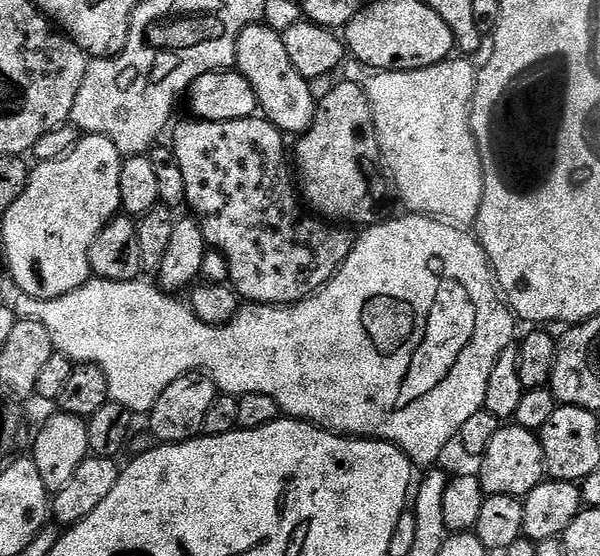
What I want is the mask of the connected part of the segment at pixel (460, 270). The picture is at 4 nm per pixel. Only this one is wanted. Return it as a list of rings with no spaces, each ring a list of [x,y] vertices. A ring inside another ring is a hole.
[[[453,56],[453,57],[450,57],[450,58],[449,58],[449,59],[448,59],[448,60],[446,60],[446,61],[444,61],[444,62],[439,62],[439,63],[436,63],[436,64],[434,64],[434,66],[431,66],[431,67],[423,67],[423,68],[419,68],[419,69],[418,69],[418,70],[413,70],[413,71],[383,71],[383,70],[373,70],[373,69],[366,69],[366,67],[365,67],[365,66],[364,66],[364,64],[363,64],[363,63],[361,63],[361,62],[358,62],[358,61],[356,61],[356,60],[349,60],[349,61],[346,61],[346,62],[345,62],[345,63],[344,63],[344,66],[343,66],[343,74],[344,74],[344,77],[345,77],[345,78],[346,78],[346,79],[348,79],[348,81],[350,81],[350,82],[354,82],[354,83],[355,83],[355,84],[359,84],[359,85],[360,85],[360,86],[361,86],[361,87],[362,87],[362,88],[363,88],[363,92],[364,92],[364,93],[365,93],[365,95],[366,95],[366,96],[367,96],[367,100],[368,100],[368,101],[369,101],[369,103],[370,103],[370,104],[371,104],[371,112],[372,112],[372,113],[373,113],[373,115],[374,115],[374,116],[375,116],[375,128],[376,128],[376,129],[377,129],[377,143],[378,143],[378,144],[380,144],[380,146],[381,146],[381,152],[382,152],[382,155],[383,155],[383,162],[386,162],[386,164],[387,164],[387,165],[389,165],[389,170],[390,170],[390,172],[391,172],[391,173],[393,173],[393,182],[394,182],[394,184],[395,184],[395,185],[397,185],[397,190],[398,190],[398,192],[399,192],[399,193],[401,193],[401,198],[402,198],[402,200],[403,200],[403,201],[405,201],[405,206],[406,206],[406,208],[407,208],[407,209],[409,209],[409,210],[414,210],[414,212],[415,212],[415,213],[417,213],[417,214],[426,214],[426,216],[427,216],[427,217],[429,217],[429,218],[425,218],[425,219],[421,219],[421,218],[420,218],[420,216],[419,216],[419,215],[417,215],[417,214],[413,214],[413,215],[411,215],[411,216],[410,216],[410,218],[393,218],[393,219],[391,219],[391,220],[390,220],[390,222],[388,222],[388,220],[382,220],[382,221],[380,221],[380,222],[378,222],[378,223],[377,223],[377,225],[375,225],[375,226],[370,226],[370,227],[368,227],[368,229],[366,229],[366,230],[365,230],[365,231],[364,231],[364,233],[362,233],[362,234],[365,234],[365,235],[363,235],[363,236],[362,236],[362,238],[360,238],[360,237],[358,237],[358,238],[357,238],[357,239],[356,239],[356,241],[354,241],[354,244],[353,244],[353,251],[351,251],[351,252],[350,252],[350,254],[349,254],[349,255],[348,255],[348,256],[347,256],[347,260],[346,260],[346,261],[345,261],[345,263],[344,263],[344,264],[343,264],[343,265],[342,265],[342,266],[341,266],[341,267],[340,267],[340,268],[339,268],[339,269],[337,269],[337,275],[336,275],[336,276],[334,276],[334,278],[332,278],[332,280],[331,280],[331,281],[330,281],[330,282],[329,282],[329,283],[328,283],[328,284],[326,284],[326,286],[324,286],[324,288],[323,288],[323,289],[322,289],[322,290],[318,290],[318,291],[317,291],[317,293],[315,293],[315,294],[313,294],[313,295],[312,295],[312,296],[311,296],[311,297],[310,297],[310,298],[304,298],[304,300],[302,300],[302,301],[301,301],[301,302],[295,302],[295,303],[293,303],[293,305],[291,305],[291,306],[263,306],[263,305],[260,305],[260,304],[249,304],[249,305],[246,305],[246,306],[245,306],[245,307],[244,307],[244,308],[242,308],[242,309],[240,309],[240,310],[238,310],[238,311],[237,311],[237,315],[236,315],[236,317],[234,317],[234,318],[232,318],[232,319],[231,319],[231,320],[230,320],[230,321],[229,321],[229,323],[228,323],[228,324],[226,324],[226,325],[225,325],[225,326],[212,326],[212,325],[211,325],[211,324],[207,324],[207,323],[206,323],[206,322],[201,322],[201,321],[200,321],[200,320],[199,320],[199,316],[198,316],[198,315],[197,315],[197,313],[195,313],[195,312],[194,312],[194,310],[193,310],[193,309],[192,309],[192,308],[190,308],[190,307],[189,307],[189,306],[188,306],[188,305],[186,305],[186,303],[185,303],[185,306],[184,306],[184,304],[183,304],[183,303],[181,303],[181,302],[176,302],[176,300],[175,300],[175,299],[173,299],[173,298],[176,298],[176,297],[173,297],[173,296],[170,296],[170,295],[169,295],[169,294],[168,294],[168,293],[166,293],[166,291],[164,291],[164,290],[162,290],[162,289],[161,289],[161,287],[160,287],[160,285],[157,285],[157,284],[154,284],[154,283],[153,283],[153,286],[152,286],[152,284],[151,284],[151,283],[149,283],[149,282],[145,282],[145,281],[146,281],[146,280],[138,280],[138,281],[135,281],[135,282],[112,282],[112,281],[111,281],[111,280],[103,280],[103,279],[102,279],[102,278],[95,278],[95,277],[90,277],[90,279],[89,279],[89,281],[88,281],[88,282],[84,282],[84,284],[82,284],[82,286],[80,286],[80,287],[79,287],[79,289],[77,289],[77,290],[76,290],[76,291],[75,291],[75,292],[67,292],[67,293],[66,293],[66,294],[64,294],[64,295],[63,295],[63,296],[59,296],[59,297],[58,297],[58,298],[27,298],[27,297],[22,297],[22,298],[21,298],[21,299],[20,299],[20,301],[21,301],[21,306],[20,306],[20,305],[19,305],[19,310],[20,310],[20,313],[21,313],[21,314],[22,314],[22,315],[24,315],[24,317],[27,317],[27,318],[33,318],[33,319],[34,319],[34,320],[35,320],[35,321],[36,321],[36,322],[38,322],[38,323],[39,323],[39,324],[43,324],[43,325],[44,325],[44,326],[45,326],[45,327],[46,327],[46,328],[47,328],[47,332],[51,332],[51,340],[52,340],[52,341],[53,341],[53,348],[54,348],[54,351],[56,351],[56,353],[59,353],[59,354],[66,354],[66,356],[67,356],[67,357],[69,357],[69,358],[70,358],[70,359],[71,359],[71,361],[73,361],[73,362],[74,362],[74,363],[75,363],[75,364],[84,364],[84,365],[86,365],[86,366],[97,366],[97,367],[98,367],[98,368],[100,368],[100,369],[101,369],[101,371],[102,371],[102,372],[104,372],[104,373],[105,373],[105,375],[106,375],[106,376],[107,376],[107,384],[108,384],[108,385],[109,385],[109,397],[110,397],[110,399],[112,399],[112,401],[114,401],[114,402],[118,402],[118,403],[119,403],[119,404],[123,404],[123,408],[127,408],[127,409],[128,409],[128,410],[130,410],[130,411],[131,411],[131,412],[132,412],[132,413],[133,413],[133,414],[134,414],[134,415],[137,415],[137,416],[140,416],[140,414],[141,414],[141,416],[145,416],[145,415],[148,415],[148,412],[149,412],[149,409],[150,409],[150,408],[152,408],[152,406],[153,406],[153,405],[154,405],[154,404],[155,404],[155,400],[159,400],[159,396],[163,396],[163,392],[164,392],[164,391],[165,391],[165,389],[167,389],[167,387],[168,387],[168,386],[170,386],[170,385],[171,385],[171,384],[175,384],[175,380],[179,380],[179,379],[180,379],[180,378],[182,378],[182,376],[183,376],[183,375],[185,375],[185,374],[195,374],[195,373],[198,373],[198,372],[200,372],[200,373],[203,373],[203,374],[207,374],[207,375],[209,375],[209,377],[210,377],[210,378],[212,378],[212,379],[213,379],[213,383],[215,383],[215,385],[216,385],[216,386],[217,386],[217,389],[218,389],[218,391],[220,391],[220,393],[222,393],[222,394],[231,394],[231,395],[234,395],[234,396],[240,396],[240,395],[243,395],[243,394],[247,394],[247,393],[262,393],[262,394],[263,394],[263,395],[264,395],[264,396],[271,396],[271,399],[272,399],[272,400],[275,400],[275,402],[276,402],[276,403],[277,403],[277,404],[278,404],[278,408],[279,408],[279,410],[280,410],[280,413],[281,413],[281,414],[282,414],[282,415],[285,415],[285,416],[288,416],[288,417],[291,417],[291,418],[297,418],[297,419],[299,419],[299,421],[300,421],[300,422],[309,422],[309,423],[310,423],[310,424],[311,424],[311,425],[313,425],[313,426],[319,426],[319,427],[321,427],[321,429],[322,429],[322,430],[332,430],[332,431],[333,431],[333,433],[335,433],[335,434],[343,434],[343,435],[346,435],[346,436],[352,436],[352,437],[355,437],[355,438],[375,438],[375,439],[378,439],[378,440],[380,440],[380,441],[383,441],[383,442],[393,442],[393,443],[394,443],[394,444],[395,444],[395,445],[397,445],[397,446],[398,446],[398,447],[399,447],[399,449],[401,449],[401,450],[402,450],[402,451],[403,451],[403,453],[405,453],[405,454],[406,454],[406,456],[408,456],[408,458],[409,458],[409,459],[410,459],[410,460],[412,460],[412,462],[413,462],[413,464],[414,464],[414,467],[417,467],[417,468],[421,468],[421,466],[425,466],[425,467],[424,467],[424,468],[433,468],[433,467],[436,467],[436,466],[437,466],[437,465],[438,465],[438,463],[440,463],[440,462],[437,462],[437,461],[439,461],[439,460],[440,460],[440,458],[441,458],[441,453],[443,453],[443,452],[444,452],[444,450],[445,450],[445,449],[447,449],[447,448],[448,448],[448,446],[449,446],[449,441],[451,441],[451,440],[452,440],[452,438],[453,438],[453,441],[454,441],[454,439],[456,439],[456,438],[457,438],[457,437],[458,437],[458,435],[460,435],[460,433],[461,433],[461,429],[462,429],[462,428],[463,428],[463,424],[467,424],[467,420],[471,420],[471,416],[475,416],[475,412],[479,412],[479,411],[480,411],[480,410],[482,410],[482,409],[483,409],[483,407],[484,407],[484,404],[485,404],[485,397],[486,397],[486,396],[487,396],[487,382],[488,382],[488,381],[489,381],[489,380],[491,380],[491,372],[492,372],[492,371],[493,371],[493,369],[494,369],[494,368],[495,368],[495,364],[496,364],[496,363],[497,363],[497,361],[498,361],[498,360],[499,360],[499,356],[503,356],[503,352],[504,352],[504,351],[505,351],[505,349],[507,349],[507,348],[508,348],[508,346],[512,346],[512,345],[514,345],[514,342],[515,342],[515,339],[513,339],[513,322],[514,322],[514,323],[515,323],[515,315],[514,315],[514,313],[513,313],[513,311],[512,311],[512,310],[510,310],[510,309],[509,309],[509,307],[508,307],[508,305],[507,305],[507,303],[506,303],[506,301],[505,301],[505,299],[504,299],[504,297],[503,297],[503,295],[502,295],[502,293],[501,293],[501,291],[500,291],[500,289],[499,289],[499,287],[498,287],[498,284],[497,284],[497,279],[496,279],[496,277],[495,277],[495,275],[494,275],[494,273],[493,273],[493,267],[492,267],[492,266],[490,266],[490,265],[489,265],[489,258],[488,258],[488,257],[486,257],[486,255],[485,255],[485,250],[484,250],[484,249],[483,249],[483,247],[482,247],[482,246],[481,246],[481,243],[480,243],[480,242],[478,242],[478,241],[477,241],[477,239],[476,239],[476,237],[474,237],[474,235],[473,235],[473,234],[472,234],[472,233],[469,233],[469,234],[464,234],[464,232],[463,232],[463,231],[461,231],[461,230],[460,230],[460,228],[459,228],[459,227],[457,227],[457,226],[453,226],[453,227],[449,227],[449,226],[448,226],[448,224],[447,224],[447,223],[445,223],[445,222],[469,222],[469,224],[473,224],[473,223],[476,223],[476,220],[477,220],[477,213],[478,213],[478,212],[479,212],[479,208],[480,208],[480,207],[481,207],[481,201],[482,201],[482,200],[483,200],[483,192],[484,192],[484,191],[485,191],[485,167],[484,167],[484,166],[482,166],[482,164],[481,164],[481,153],[480,153],[480,152],[479,152],[479,151],[478,151],[478,150],[477,150],[477,141],[476,141],[476,140],[475,140],[475,136],[474,136],[474,135],[473,135],[473,129],[472,129],[472,128],[471,128],[471,124],[470,124],[470,123],[469,123],[469,112],[470,112],[470,110],[472,110],[472,109],[473,109],[473,97],[474,97],[474,96],[475,96],[475,88],[476,88],[476,87],[477,87],[477,71],[478,71],[478,67],[477,67],[477,66],[476,66],[476,65],[474,65],[474,66],[472,66],[472,64],[471,64],[471,63],[469,63],[469,62],[472,62],[472,61],[470,61],[470,59],[469,59],[469,58],[468,58],[468,57],[465,57],[465,56]],[[421,229],[425,229],[425,230],[429,230],[429,231],[427,231],[427,232],[426,232],[426,234],[425,234],[425,238],[426,238],[426,240],[427,240],[427,241],[429,241],[429,243],[425,243],[425,238],[424,238],[424,236],[423,236],[423,235],[421,235],[421,234],[417,234],[417,230],[421,230]]]

